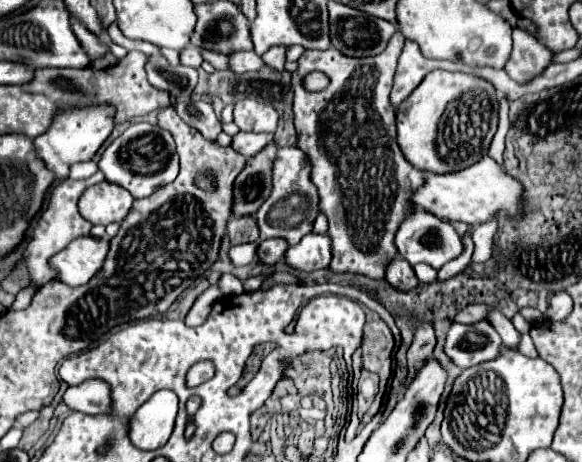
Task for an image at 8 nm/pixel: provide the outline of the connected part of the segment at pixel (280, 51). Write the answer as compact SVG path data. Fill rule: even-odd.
M272 46L266 54L262 54L262 60L276 68L276 70L284 70L284 62L286 62L286 46Z

